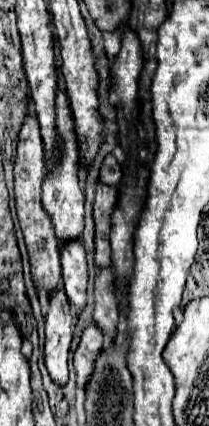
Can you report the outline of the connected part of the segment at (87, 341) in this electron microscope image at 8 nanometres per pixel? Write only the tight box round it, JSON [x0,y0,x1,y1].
[75,325,103,389]

